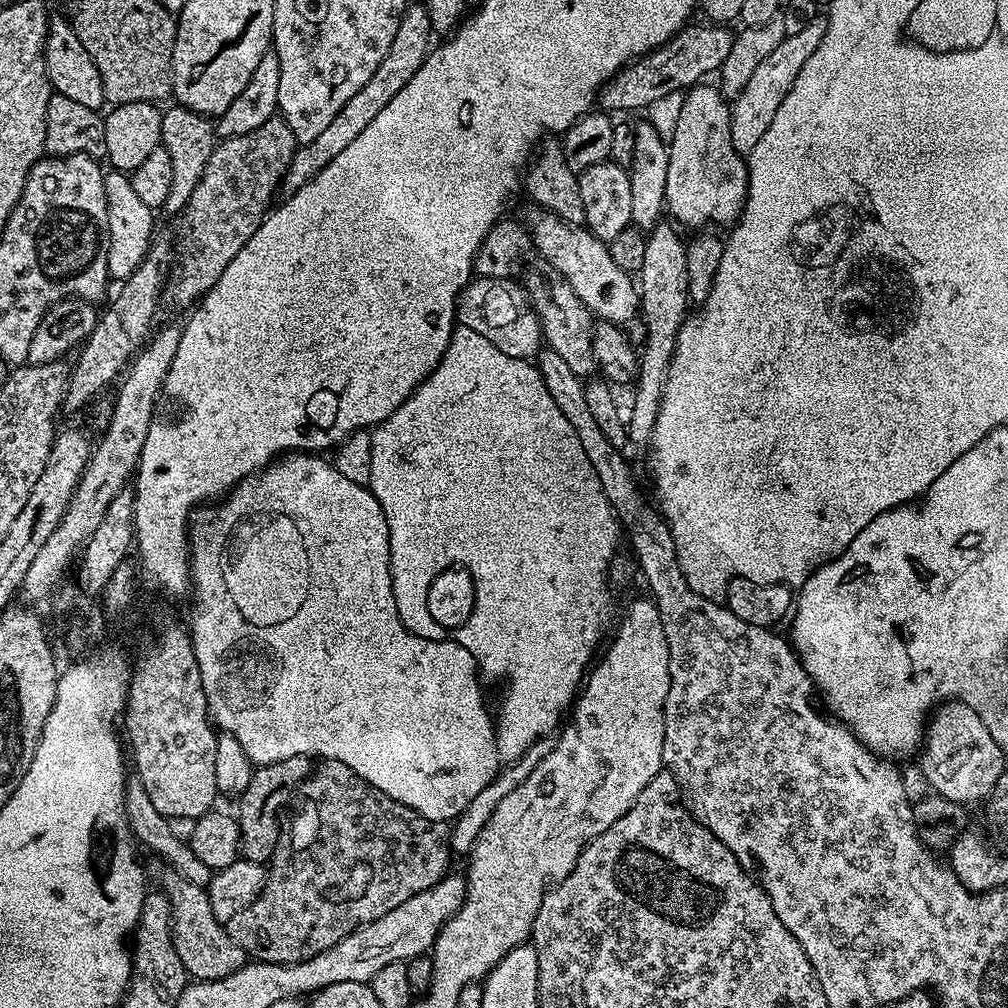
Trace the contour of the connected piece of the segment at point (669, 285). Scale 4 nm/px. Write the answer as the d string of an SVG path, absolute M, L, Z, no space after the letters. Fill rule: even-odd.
M661 222L647 233L646 258L642 258L642 270L638 273L639 311L642 313L642 320L644 316L645 322L648 323L648 338L640 357L640 375L635 385L637 388L636 397L632 400L632 413L629 411L626 416L628 438L633 445L647 445L652 439L654 422L660 409L660 395L664 393L676 340L690 312L686 240L685 237L680 237L679 231L681 232L681 229L675 223Z

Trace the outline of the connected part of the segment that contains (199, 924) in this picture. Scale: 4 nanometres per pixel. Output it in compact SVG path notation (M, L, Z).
M164 870L160 884L172 907L174 950L178 950L178 958L182 958L182 966L189 977L193 981L224 979L238 971L246 963L244 951L238 942L234 942L234 938L230 938L230 934L226 934L223 923L214 914L207 891L186 882L186 878L171 870Z

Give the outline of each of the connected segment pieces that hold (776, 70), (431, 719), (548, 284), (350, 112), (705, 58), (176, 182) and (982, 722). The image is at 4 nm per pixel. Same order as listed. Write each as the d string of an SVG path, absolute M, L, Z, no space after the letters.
M817 14L814 22L810 22L810 26L802 29L802 34L786 36L782 44L777 46L758 65L758 70L754 70L750 82L746 82L742 94L738 94L731 105L731 144L737 152L749 154L748 152L755 153L759 149L762 134L766 134L770 130L770 122L774 122L774 114L778 114L778 106L782 106L782 98L786 98L786 94L790 94L790 90L794 86L794 78L798 78L798 70L802 70L806 58L810 58L810 54L814 54L814 50L818 50L818 42L822 42L827 29L827 19L823 15Z
M294 452L281 455L279 458L273 460L268 467L261 468L259 472L255 472L252 476L248 476L240 481L231 492L227 493L223 503L224 502L224 508L220 508L216 512L216 524L193 523L190 528L190 597L192 596L192 624L190 623L190 635L192 645L194 646L194 654L198 658L198 670L202 674L202 690L206 694L208 715L211 723L215 725L221 733L235 738L238 742L238 746L242 746L242 750L246 750L246 754L253 765L273 764L282 758L294 758L295 756L337 760L346 766L350 766L350 770L354 770L354 774L358 774L358 778L362 778L370 786L382 790L382 794L386 794L390 798L394 798L398 802L410 806L415 812L426 817L427 820L437 822L455 821L456 817L460 815L460 811L464 809L491 780L496 778L496 773L501 767L502 761L496 749L494 720L491 715L488 717L488 708L484 705L484 696L480 693L479 678L481 679L481 677L478 675L478 665L476 661L471 658L444 658L448 660L435 660L435 658L432 657L435 655L426 654L424 641L421 636L414 631L408 631L406 626L402 626L402 622L398 618L396 603L394 602L392 571L388 568L390 566L390 538L388 537L388 527L386 526L386 518L382 514L382 506L376 501L372 491L367 488L367 486L359 484L358 482L350 482L350 478L345 478L343 474L338 474L338 470L333 466L331 459L310 452Z
M537 263L537 268L532 268L528 273L523 273L522 287L528 294L528 300L532 304L532 309L536 311L536 317L540 323L542 340L547 347L554 350L554 354L559 356L570 365L570 370L581 378L588 378L597 371L596 358L594 356L594 342L592 341L592 329L594 327L594 317L592 312L574 294L570 282L558 274L546 263Z
M409 3L398 22L398 34L394 34L394 42L390 42L390 50L386 50L386 58L370 76L369 82L366 82L362 90L358 90L357 94L346 102L342 110L334 116L334 121L330 122L321 134L318 134L312 142L297 147L282 181L283 191L286 190L285 193L288 194L296 192L325 169L338 154L342 154L342 151L366 130L366 126L374 120L375 115L386 106L386 103L402 90L406 82L417 72L418 66L424 64L424 59L428 57L433 44L434 33L430 14L424 9L423 3Z
M689 23L681 30L673 40L661 48L656 48L649 52L647 56L642 56L638 60L633 60L626 68L621 68L607 84L600 90L598 104L601 109L609 113L624 112L627 108L640 108L646 110L658 98L666 98L666 94L671 92L684 92L685 90L701 83L708 75L719 73L722 62L726 62L726 56L730 52L733 43L733 33L728 33L729 29L724 26L709 26L707 23Z
M183 106L175 107L162 115L160 143L166 154L170 154L171 167L170 194L166 197L162 212L163 215L179 217L190 202L190 194L194 194L194 186L198 186L202 178L202 170L217 146L218 137L209 117Z
M949 700L943 706L937 707L931 713L926 725L924 739L918 749L920 756L920 772L924 780L929 784L931 791L942 798L950 798L950 802L958 802L965 806L971 806L975 800L983 801L991 796L998 778L1006 770L1006 753L994 742L990 735L988 722L983 715L975 712L970 706L966 706L961 700Z

